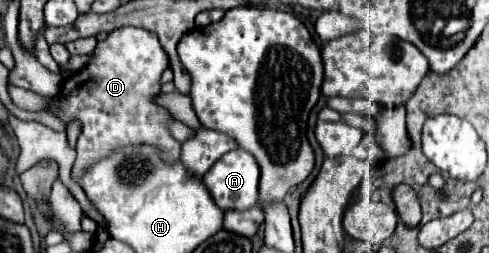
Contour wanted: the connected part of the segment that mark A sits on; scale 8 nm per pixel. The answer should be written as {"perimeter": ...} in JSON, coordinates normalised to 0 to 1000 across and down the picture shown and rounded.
{"perimeter":[[[481,585],[452,617],[415,696],[436,791],[456,830],[497,830],[526,806],[530,648],[497,585]]]}

